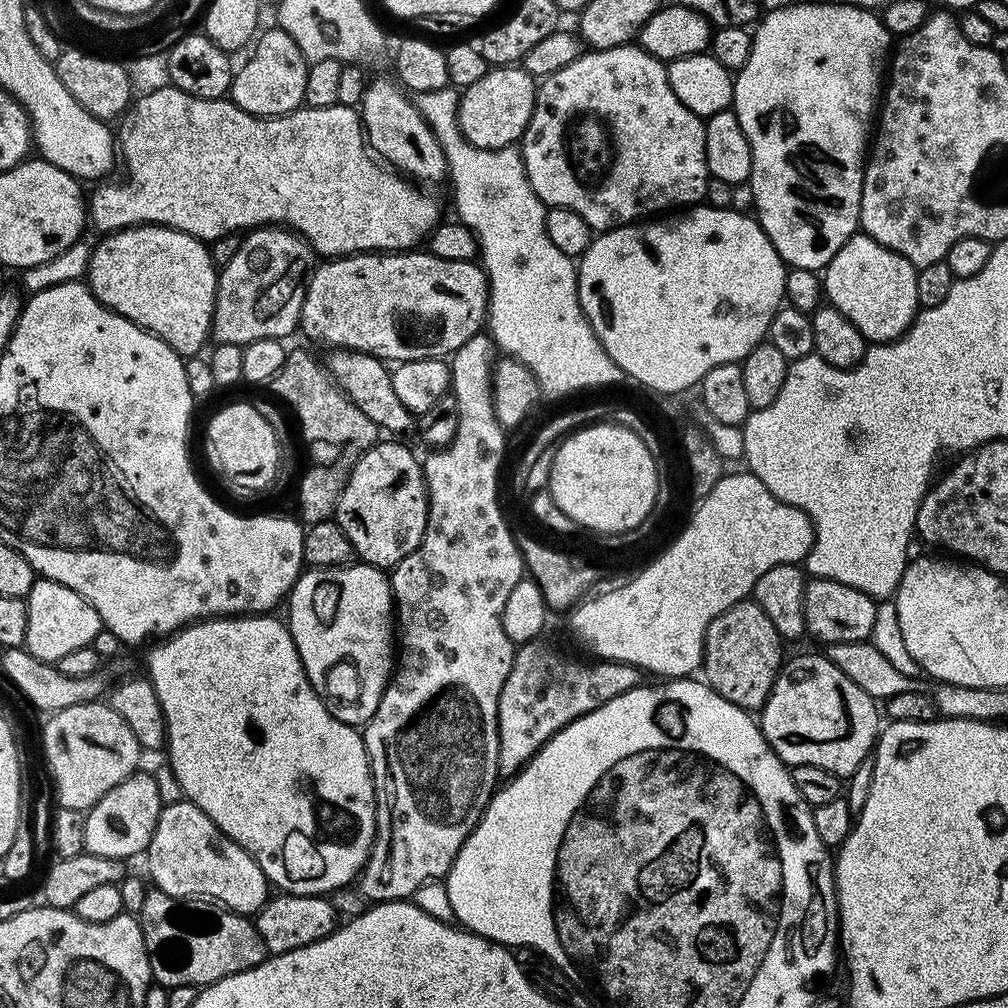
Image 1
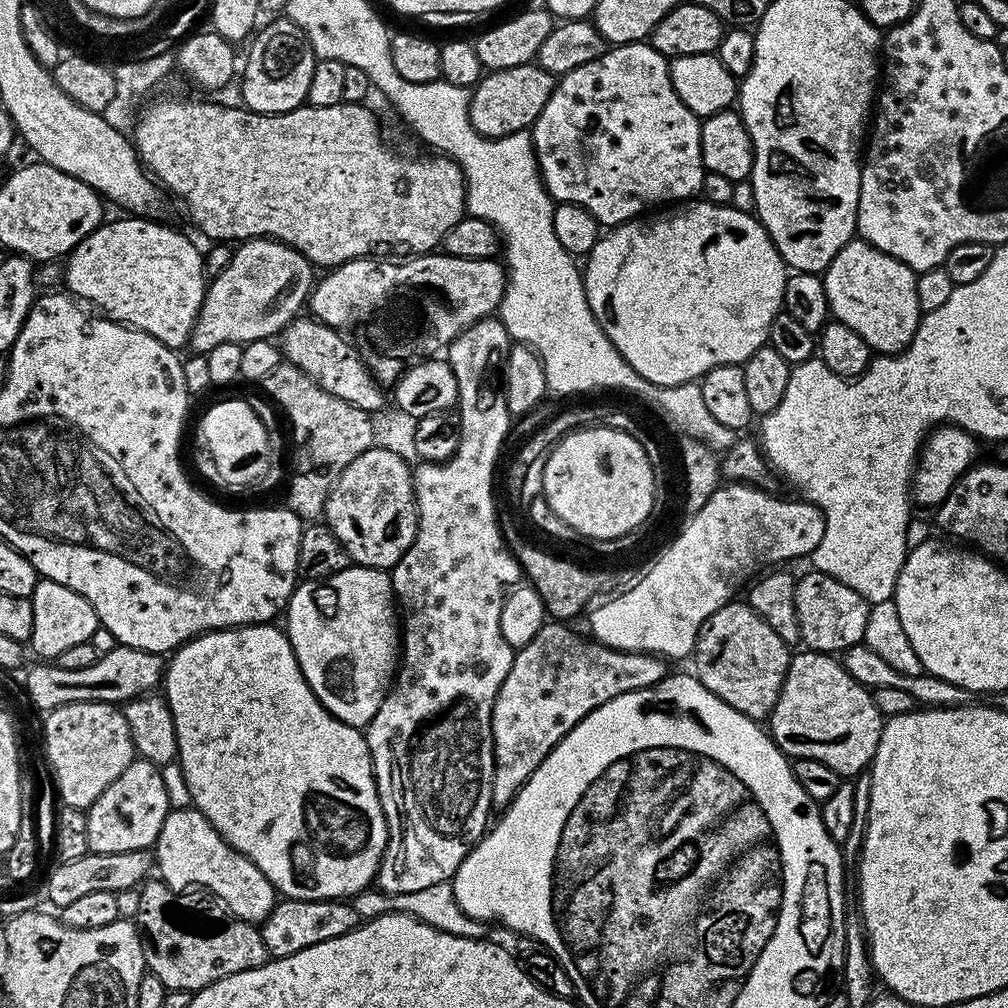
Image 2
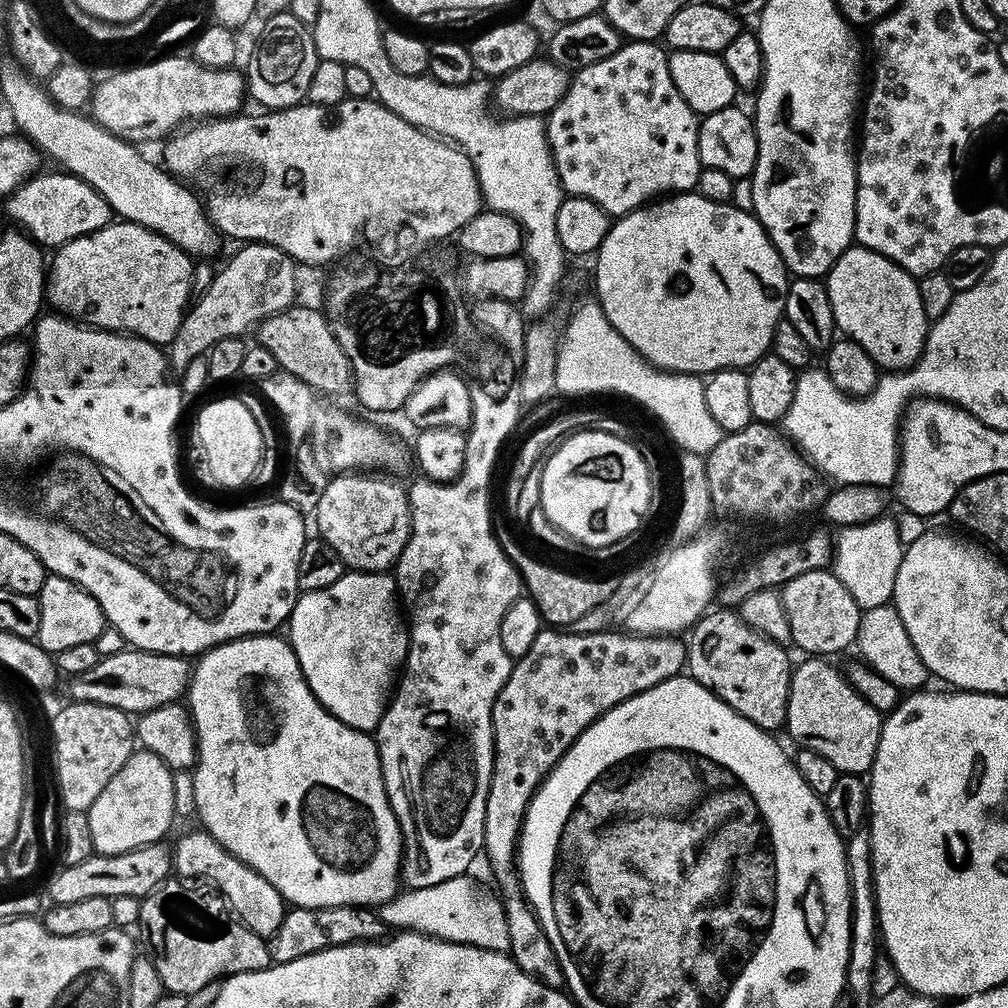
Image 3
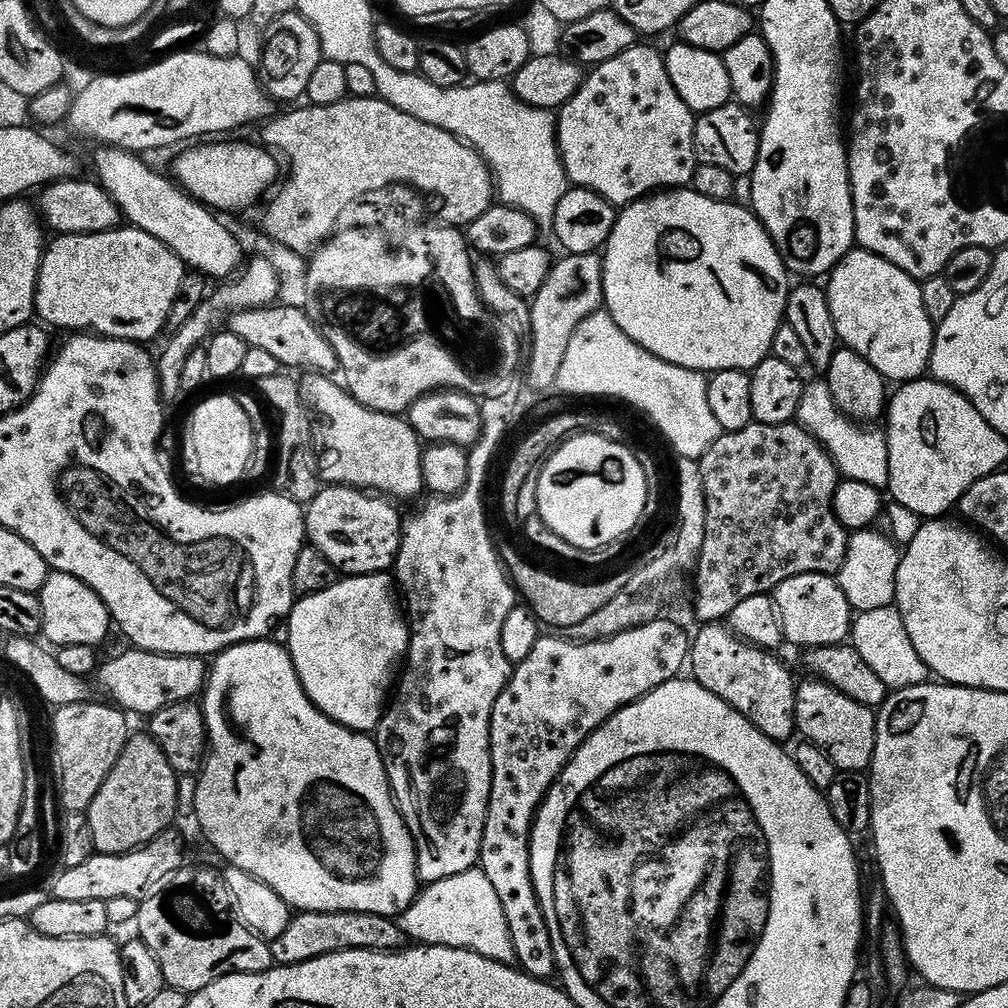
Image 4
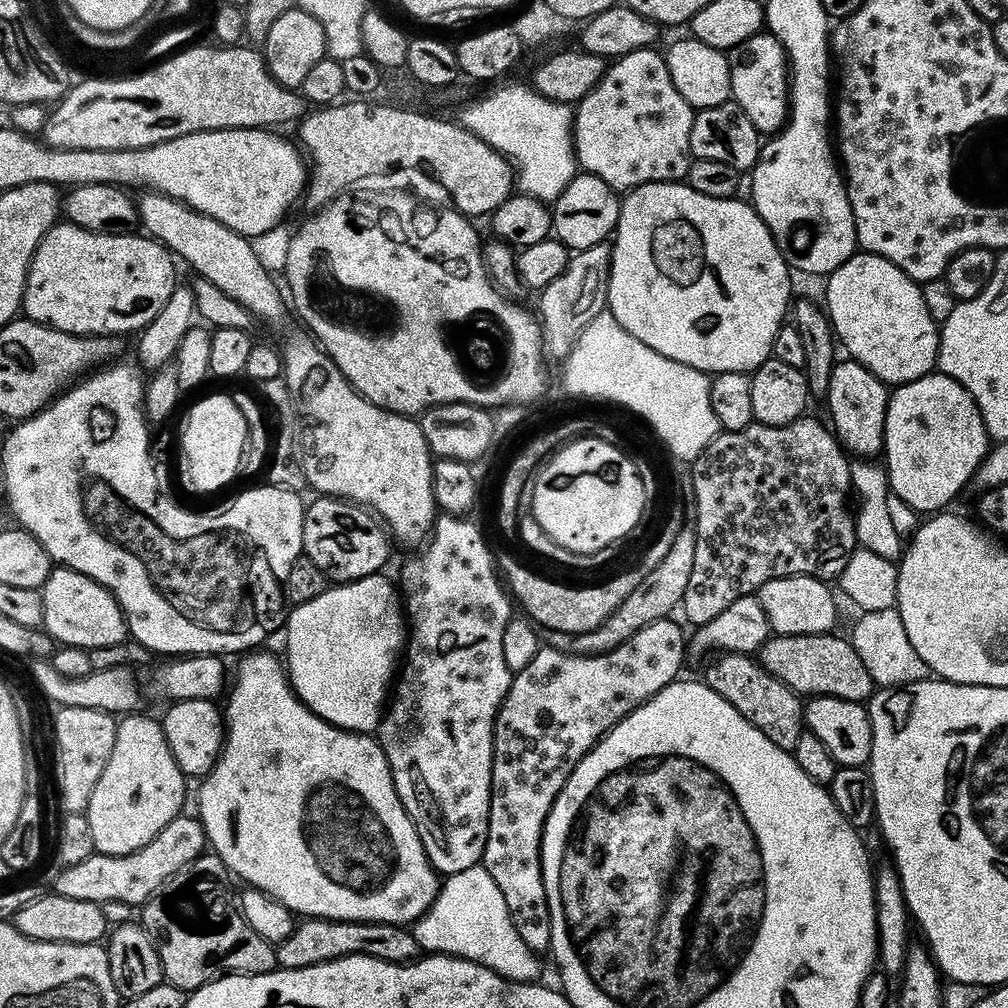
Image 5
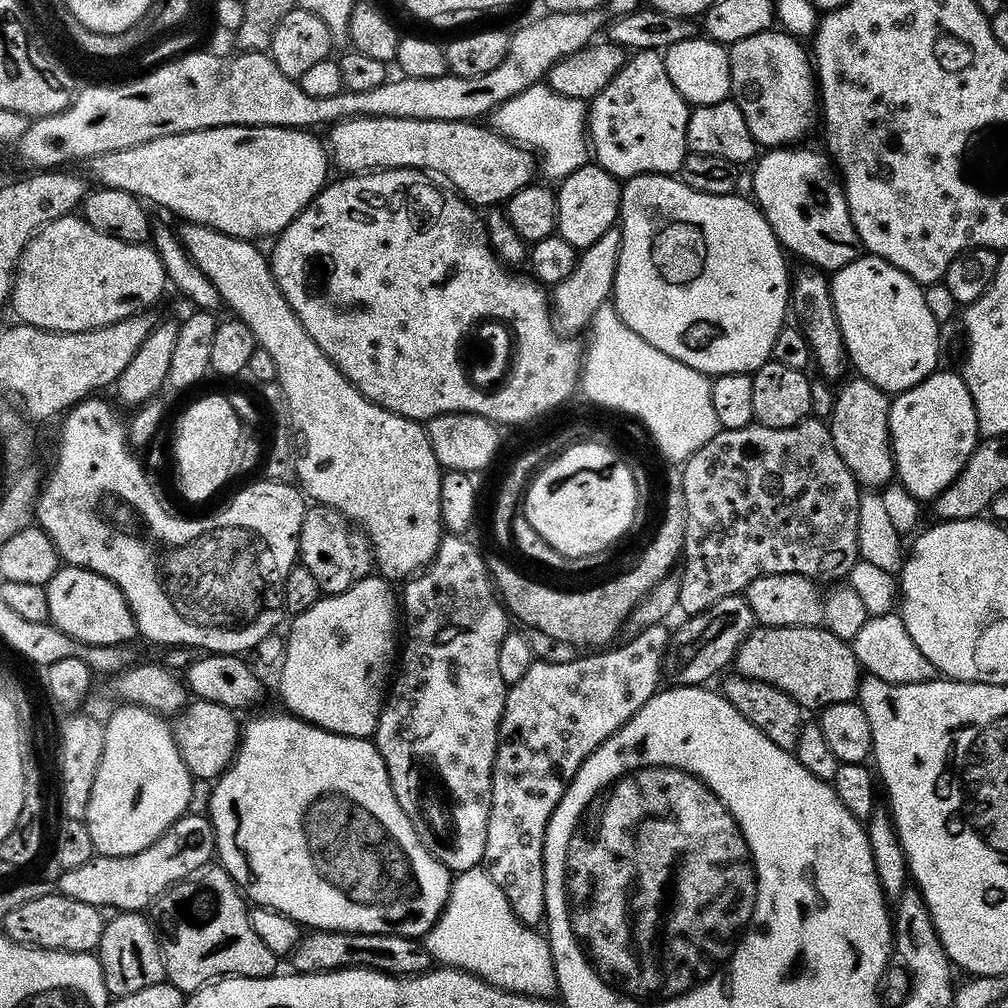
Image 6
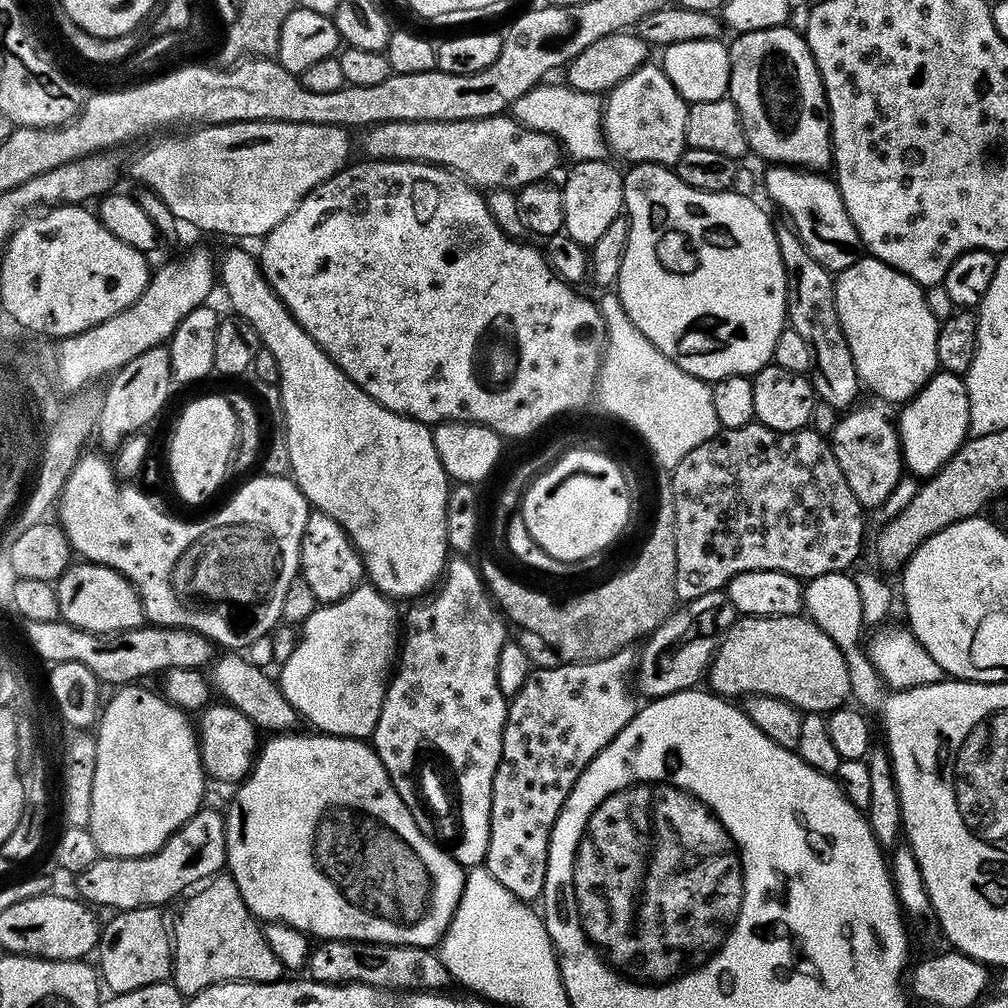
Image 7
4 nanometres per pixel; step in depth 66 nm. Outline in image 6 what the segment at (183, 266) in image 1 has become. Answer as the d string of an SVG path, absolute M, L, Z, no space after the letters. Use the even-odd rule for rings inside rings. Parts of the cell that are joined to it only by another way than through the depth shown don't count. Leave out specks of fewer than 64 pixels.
M69 214L57 220L51 220L49 224L43 224L22 250L20 261L16 263L16 274L12 282L10 308L16 311L17 317L15 319L21 324L29 324L32 327L40 327L42 330L54 332L90 331L98 327L110 326L112 323L122 322L123 319L130 318L132 315L147 313L152 308L150 307L151 304L163 294L164 288L166 289L164 267L155 248L147 243L131 244L130 242L122 242L110 234L94 230L94 226L87 224L79 215Z

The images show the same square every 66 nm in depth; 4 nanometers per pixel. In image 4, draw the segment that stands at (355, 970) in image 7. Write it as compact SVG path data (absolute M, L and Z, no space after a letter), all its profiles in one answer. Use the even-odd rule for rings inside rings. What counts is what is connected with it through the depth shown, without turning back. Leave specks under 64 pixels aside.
M318 910L293 911L290 922L286 922L286 930L278 934L278 938L268 941L268 949L272 955L272 963L276 966L290 966L298 962L310 962L310 958L318 958L322 954L334 954L338 950L361 948L375 952L394 952L405 947L406 937L399 923L391 916L370 914L362 910L334 910L319 912Z

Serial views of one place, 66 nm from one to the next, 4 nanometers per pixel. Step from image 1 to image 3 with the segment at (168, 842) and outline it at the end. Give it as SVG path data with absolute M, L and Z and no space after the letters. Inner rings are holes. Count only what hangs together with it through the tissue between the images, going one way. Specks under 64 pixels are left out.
M197 830L188 832L172 848L172 862L177 877L201 876L215 891L227 900L229 906L236 911L238 918L254 934L265 938L274 934L281 925L286 911L286 901L262 874L255 872L249 864L243 864L234 854L230 854L210 833Z

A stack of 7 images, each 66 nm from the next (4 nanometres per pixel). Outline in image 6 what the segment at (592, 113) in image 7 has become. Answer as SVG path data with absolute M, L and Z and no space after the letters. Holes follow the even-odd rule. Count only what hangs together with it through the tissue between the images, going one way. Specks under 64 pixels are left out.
M541 82L514 94L502 102L490 114L491 127L501 136L512 140L522 148L544 155L538 164L539 171L549 176L552 182L559 182L574 170L590 160L590 141L586 135L586 104L583 100L566 98Z

